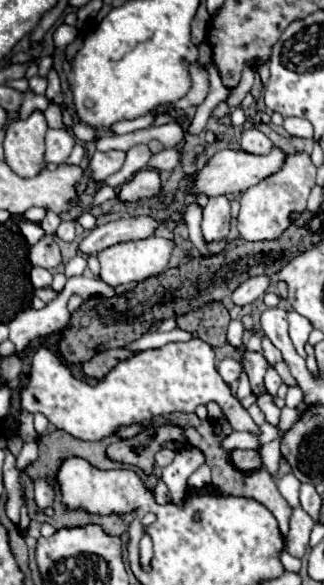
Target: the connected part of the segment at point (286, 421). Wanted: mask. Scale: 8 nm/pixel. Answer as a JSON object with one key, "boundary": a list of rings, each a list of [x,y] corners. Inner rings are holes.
{"boundary":[[[283,407],[281,409],[281,417],[279,417],[279,429],[281,431],[287,431],[289,427],[293,427],[299,419],[299,411],[297,409],[289,409],[289,407]]]}

